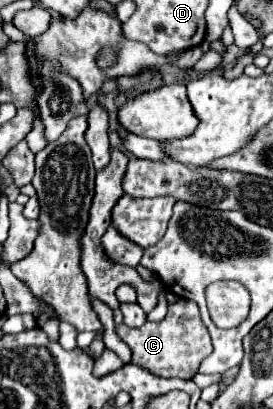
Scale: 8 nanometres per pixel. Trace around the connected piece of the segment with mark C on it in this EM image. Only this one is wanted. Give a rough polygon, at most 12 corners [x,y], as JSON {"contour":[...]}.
{"contour":[[170,305],[160,323],[118,325],[132,363],[192,379],[212,351],[198,305]]}

